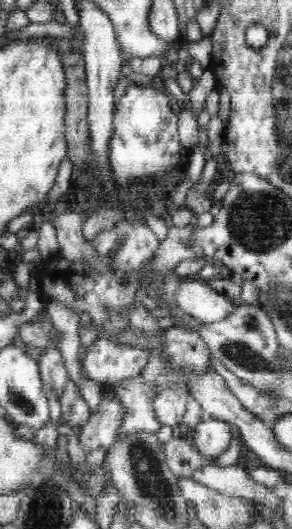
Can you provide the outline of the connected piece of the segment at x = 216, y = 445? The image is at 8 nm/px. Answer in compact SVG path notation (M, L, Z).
M205 417L192 433L195 448L205 456L215 457L225 453L231 445L231 427L225 420Z

